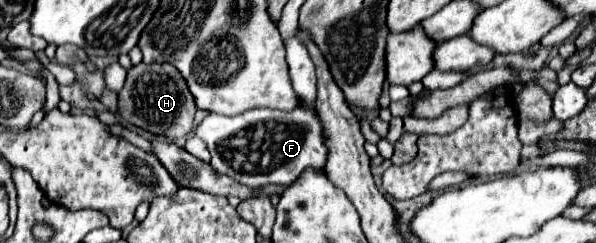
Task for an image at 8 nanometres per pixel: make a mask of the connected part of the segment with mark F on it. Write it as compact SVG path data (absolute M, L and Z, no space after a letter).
M252 108L238 116L208 114L196 128L212 154L212 168L250 188L266 184L292 184L302 170L324 170L328 148L316 110L296 108L292 112Z

